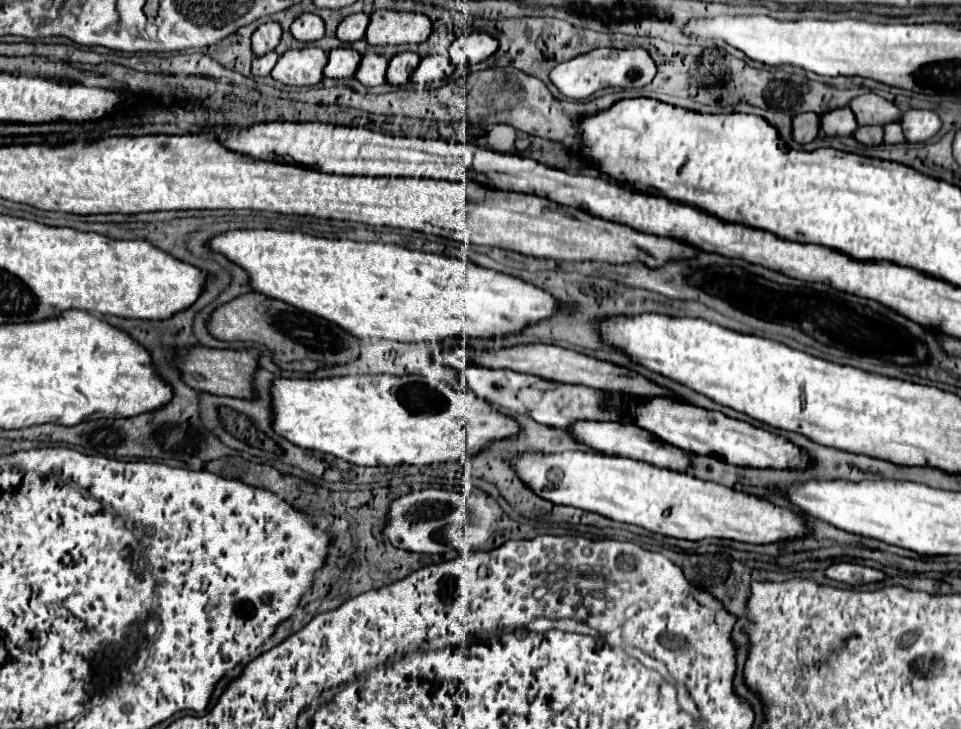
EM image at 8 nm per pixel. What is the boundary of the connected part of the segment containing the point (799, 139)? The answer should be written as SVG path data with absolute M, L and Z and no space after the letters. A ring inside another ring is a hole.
M800 113L792 119L792 137L796 143L810 143L820 131L820 117L816 113Z

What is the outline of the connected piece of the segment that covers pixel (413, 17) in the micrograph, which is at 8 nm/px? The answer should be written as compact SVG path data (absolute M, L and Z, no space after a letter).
M380 9L370 15L366 41L370 45L422 43L432 33L432 21L424 13Z

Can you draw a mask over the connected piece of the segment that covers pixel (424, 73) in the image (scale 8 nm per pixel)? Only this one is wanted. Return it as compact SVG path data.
M428 55L422 59L412 81L414 83L422 83L422 81L434 83L434 81L440 81L440 79L452 75L452 71L454 71L454 65L444 55Z

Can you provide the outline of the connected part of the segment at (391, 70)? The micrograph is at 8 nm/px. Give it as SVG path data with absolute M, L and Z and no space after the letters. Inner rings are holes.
M404 51L404 53L396 53L388 65L386 71L386 81L390 85L404 85L410 75L414 73L416 65L420 63L420 55L412 53L412 51Z

